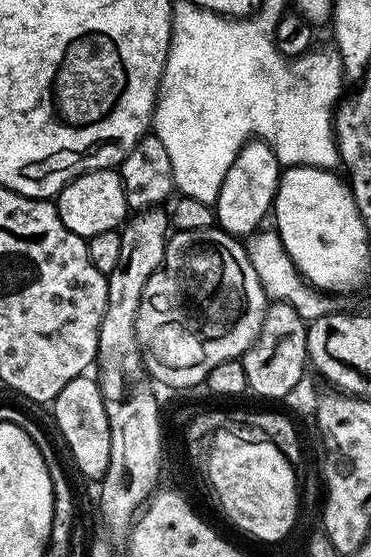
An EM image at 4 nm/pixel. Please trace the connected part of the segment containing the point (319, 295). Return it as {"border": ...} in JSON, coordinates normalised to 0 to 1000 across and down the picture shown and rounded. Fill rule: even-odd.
{"border":[[[741,413],[687,417],[663,436],[663,454],[671,469],[690,485],[690,494],[701,501],[704,513],[725,539],[771,542],[787,551],[798,551],[803,564],[830,580],[857,571],[881,569],[895,562],[930,560],[941,548],[930,528],[879,528],[849,519],[814,496],[806,485],[787,472],[784,460],[776,458],[757,427]]]}

